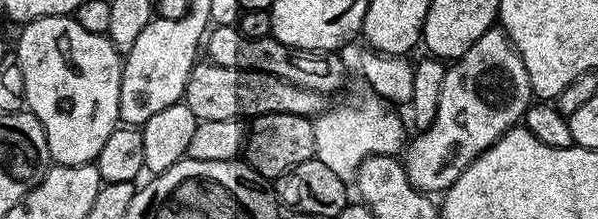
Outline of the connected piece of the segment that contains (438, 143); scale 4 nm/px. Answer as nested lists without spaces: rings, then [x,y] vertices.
[[[492,28],[464,52],[464,56],[457,59],[447,69],[440,88],[439,107],[436,108],[436,118],[427,130],[421,131],[418,138],[411,137],[404,150],[404,165],[406,176],[412,185],[424,194],[431,196],[445,192],[450,185],[476,160],[483,150],[487,150],[497,138],[502,137],[507,130],[513,130],[525,119],[526,110],[532,104],[532,91],[528,72],[514,51],[514,45],[506,31]]]

